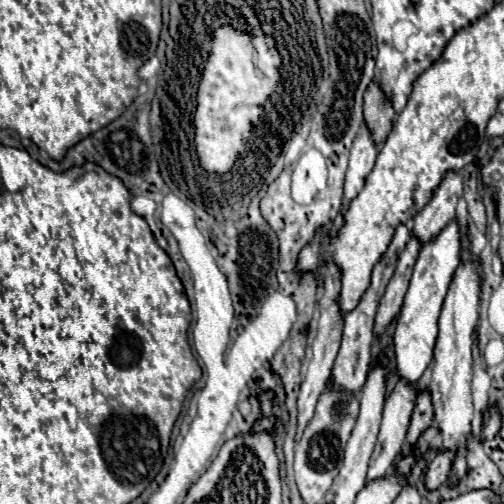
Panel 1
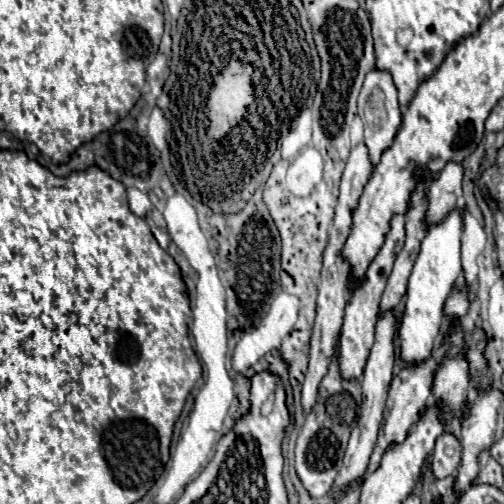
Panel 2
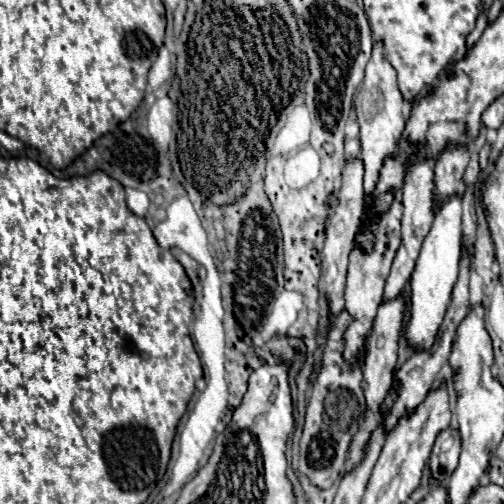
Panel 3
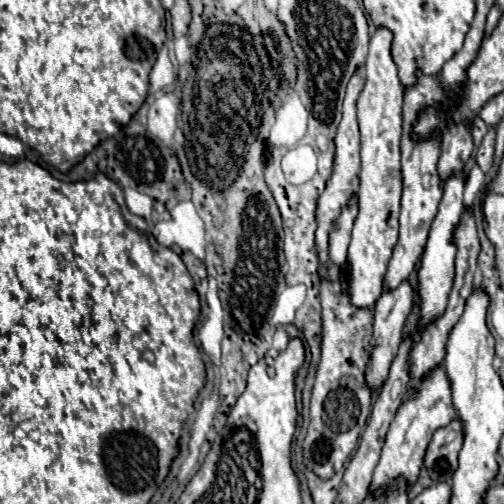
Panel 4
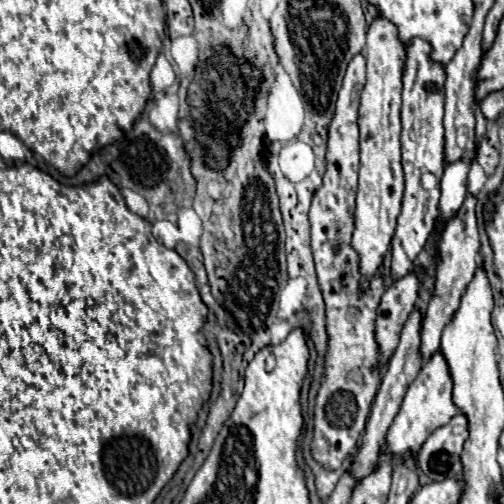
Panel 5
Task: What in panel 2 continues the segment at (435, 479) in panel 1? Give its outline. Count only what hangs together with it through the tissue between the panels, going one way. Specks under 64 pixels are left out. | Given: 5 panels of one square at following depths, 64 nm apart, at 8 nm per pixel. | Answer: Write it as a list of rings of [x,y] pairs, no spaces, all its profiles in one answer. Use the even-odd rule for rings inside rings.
[[[444,432],[438,440],[436,440],[436,448],[434,448],[434,456],[432,456],[432,464],[430,470],[432,474],[440,480],[450,476],[456,466],[460,464],[460,442],[454,434]]]

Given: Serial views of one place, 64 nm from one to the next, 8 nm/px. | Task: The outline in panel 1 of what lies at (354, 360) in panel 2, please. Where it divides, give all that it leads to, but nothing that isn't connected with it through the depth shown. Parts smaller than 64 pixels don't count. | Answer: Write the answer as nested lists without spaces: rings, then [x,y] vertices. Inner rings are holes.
[[[404,224],[396,228],[394,240],[390,242],[386,254],[382,256],[382,260],[372,270],[372,284],[370,284],[370,288],[364,292],[360,304],[352,312],[348,312],[344,316],[344,330],[342,330],[340,352],[336,356],[336,362],[334,362],[334,368],[332,368],[332,380],[330,380],[332,386],[336,390],[340,390],[340,392],[352,390],[352,394],[358,394],[364,388],[364,384],[366,384],[368,370],[370,370],[370,356],[372,356],[370,348],[372,348],[372,342],[374,342],[374,334],[372,334],[374,314],[376,314],[380,296],[384,296],[384,288],[386,288],[388,280],[392,278],[392,272],[396,270],[396,256],[400,256],[400,252],[404,250],[404,244],[408,244],[408,236],[410,236],[410,230]]]

